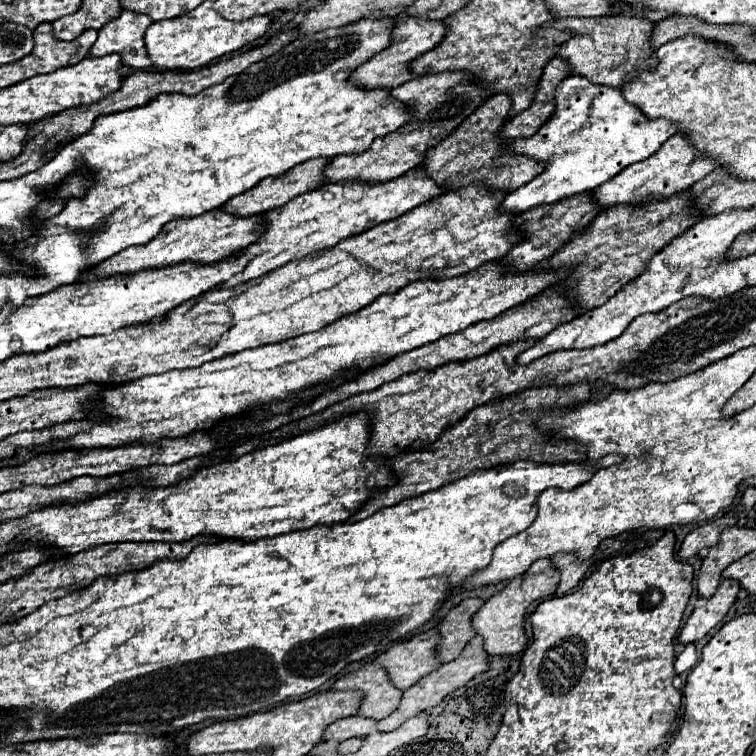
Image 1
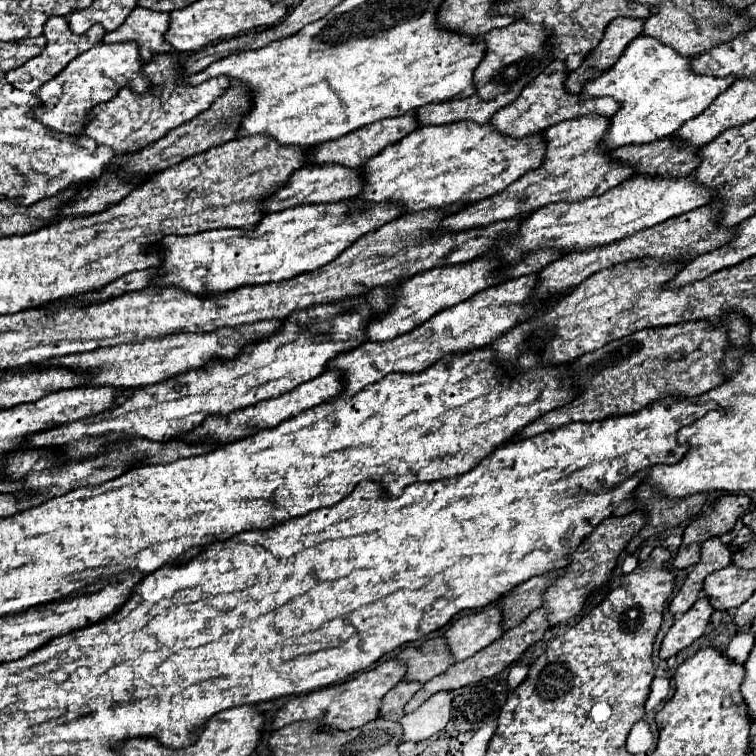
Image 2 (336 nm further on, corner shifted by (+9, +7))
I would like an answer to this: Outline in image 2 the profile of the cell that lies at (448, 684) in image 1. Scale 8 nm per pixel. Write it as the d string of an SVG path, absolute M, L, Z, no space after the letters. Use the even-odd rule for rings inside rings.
M536 609L534 613L530 613L530 615L526 617L526 621L522 621L522 623L516 625L514 629L508 629L502 637L498 637L498 641L490 643L486 649L478 651L476 655L472 655L472 657L468 657L468 659L460 661L460 663L454 663L454 665L452 665L448 671L444 671L442 675L438 675L438 677L430 679L428 683L424 683L422 689L406 703L404 713L416 711L428 697L432 697L432 695L438 693L438 691L454 691L454 689L458 689L458 687L476 683L476 681L480 681L480 679L484 679L484 677L492 677L492 675L496 675L496 673L502 673L510 663L514 663L514 661L518 661L518 659L522 657L522 653L526 651L528 645L540 641L542 635L550 629L550 625L546 623L546 617L544 617L544 615L546 615L546 609Z

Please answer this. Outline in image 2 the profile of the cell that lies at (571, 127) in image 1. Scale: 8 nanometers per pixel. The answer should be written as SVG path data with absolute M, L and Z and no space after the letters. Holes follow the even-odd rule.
M640 35L630 41L622 57L606 69L606 73L598 73L598 77L586 81L580 91L580 99L612 97L620 103L618 113L610 117L606 135L598 145L602 151L612 151L624 145L646 145L670 137L688 119L698 117L732 83L734 77L718 79L694 75L690 71L690 59L678 55L672 47L662 45L654 37Z

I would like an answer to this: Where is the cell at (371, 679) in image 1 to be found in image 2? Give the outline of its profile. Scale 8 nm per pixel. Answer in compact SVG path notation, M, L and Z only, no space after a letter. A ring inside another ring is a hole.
M444 637L426 639L420 647L406 647L396 655L396 661L406 663L406 681L426 683L432 677L444 673L454 661L446 649Z

